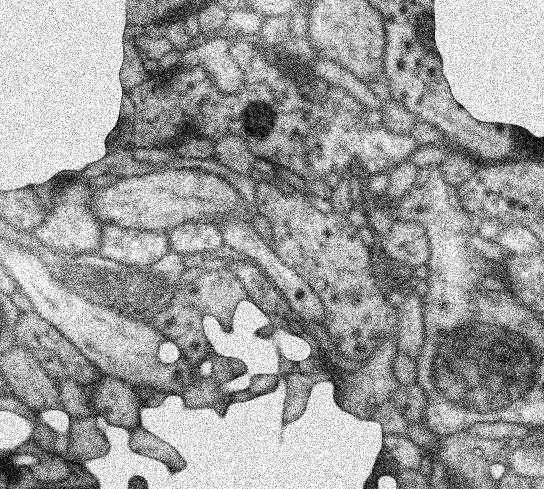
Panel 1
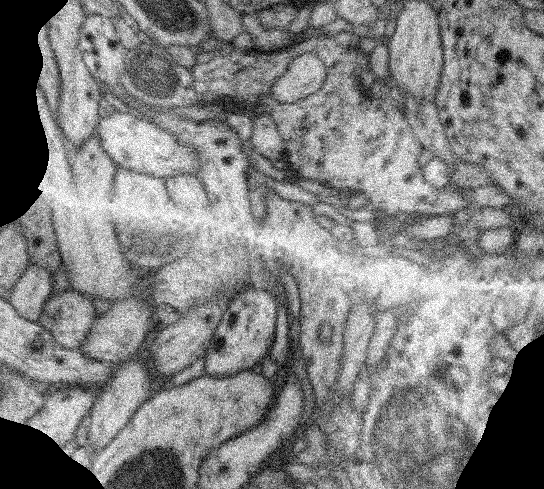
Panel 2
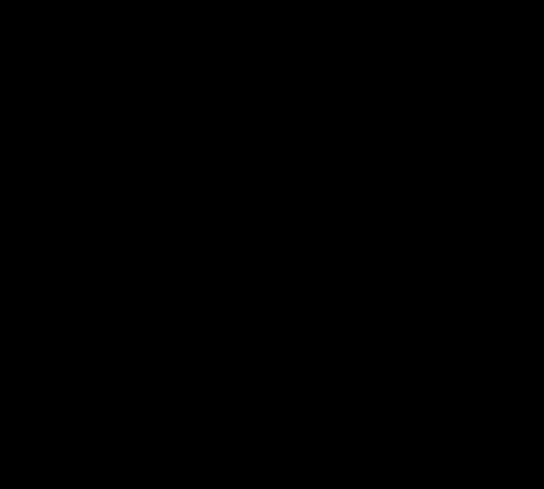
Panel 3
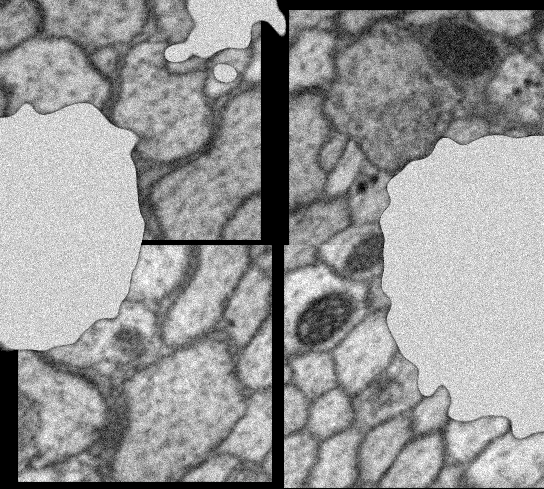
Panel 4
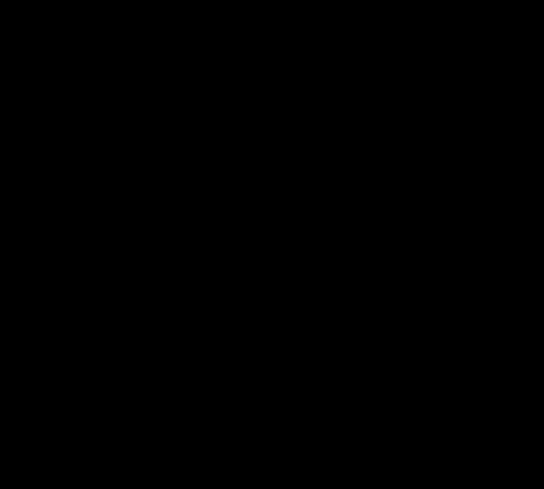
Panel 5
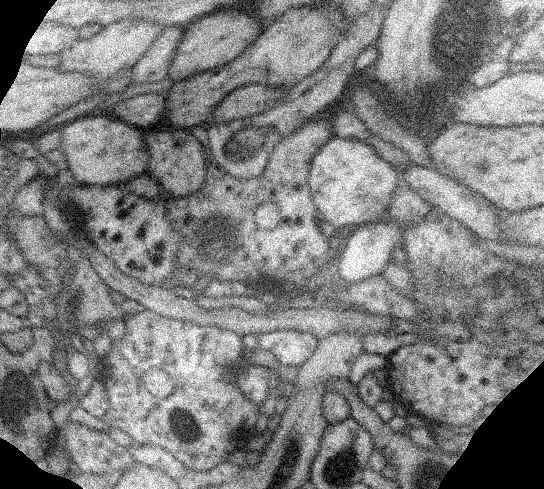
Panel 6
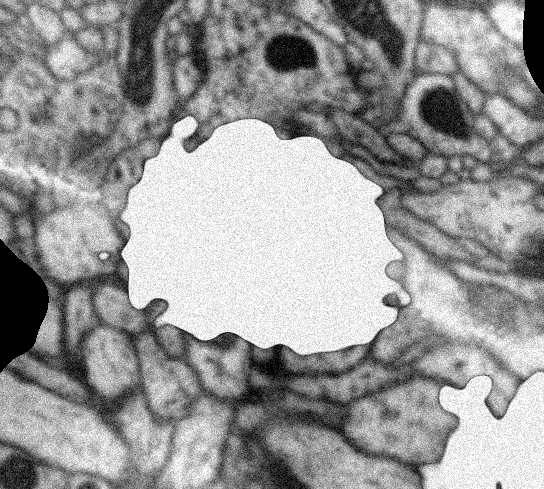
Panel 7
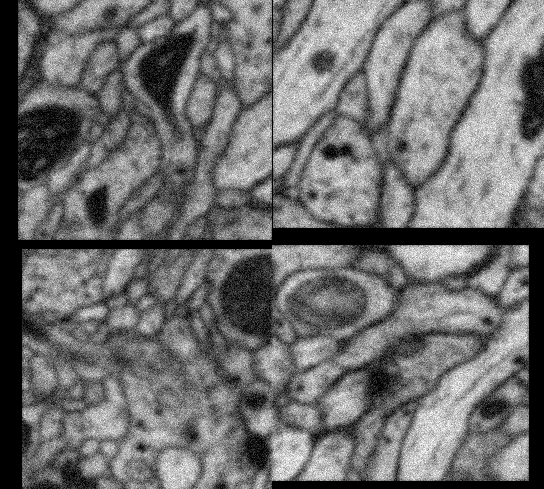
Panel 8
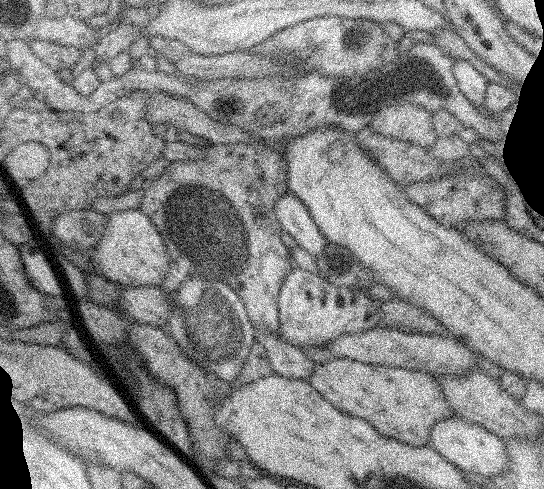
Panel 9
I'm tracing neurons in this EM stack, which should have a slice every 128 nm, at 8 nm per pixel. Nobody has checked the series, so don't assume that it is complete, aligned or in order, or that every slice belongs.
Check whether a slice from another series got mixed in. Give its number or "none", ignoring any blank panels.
4

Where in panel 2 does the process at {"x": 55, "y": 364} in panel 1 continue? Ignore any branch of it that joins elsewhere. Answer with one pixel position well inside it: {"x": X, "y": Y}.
{"x": 36, "y": 223}

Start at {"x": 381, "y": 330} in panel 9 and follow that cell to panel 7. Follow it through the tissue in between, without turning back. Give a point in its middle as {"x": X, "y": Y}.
{"x": 505, "y": 395}

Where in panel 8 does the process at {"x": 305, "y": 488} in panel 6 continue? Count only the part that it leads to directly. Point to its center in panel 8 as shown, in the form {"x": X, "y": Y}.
{"x": 105, "y": 59}

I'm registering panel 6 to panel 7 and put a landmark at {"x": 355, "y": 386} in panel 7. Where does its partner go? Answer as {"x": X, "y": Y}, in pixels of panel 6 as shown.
{"x": 406, "y": 168}

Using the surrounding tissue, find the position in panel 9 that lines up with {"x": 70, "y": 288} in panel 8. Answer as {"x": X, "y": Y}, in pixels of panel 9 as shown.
{"x": 185, "y": 47}

